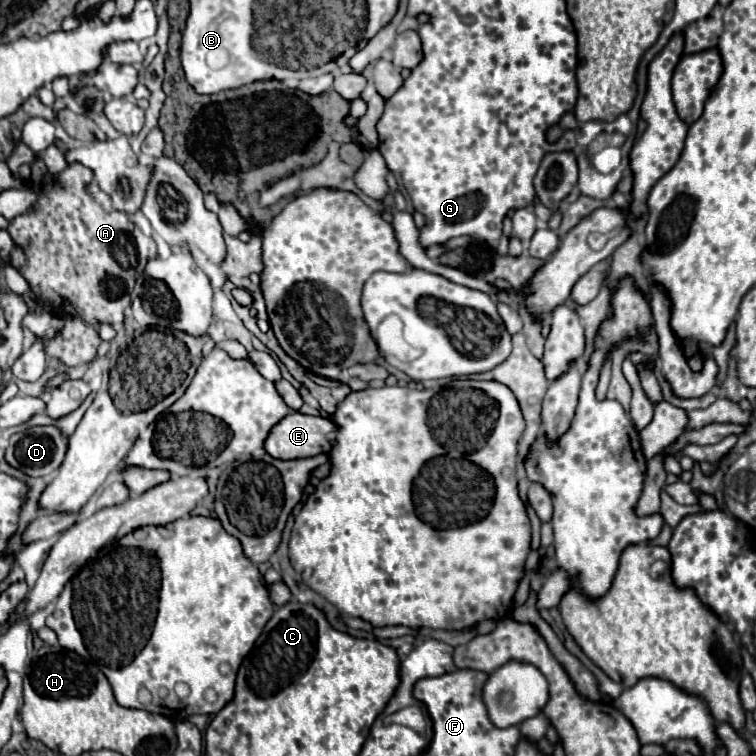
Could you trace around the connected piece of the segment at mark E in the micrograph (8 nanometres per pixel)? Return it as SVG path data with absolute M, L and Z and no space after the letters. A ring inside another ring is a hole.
M291 412L281 418L273 430L269 430L269 438L265 438L265 450L279 460L325 454L331 450L329 434L335 430L337 426L329 418Z

